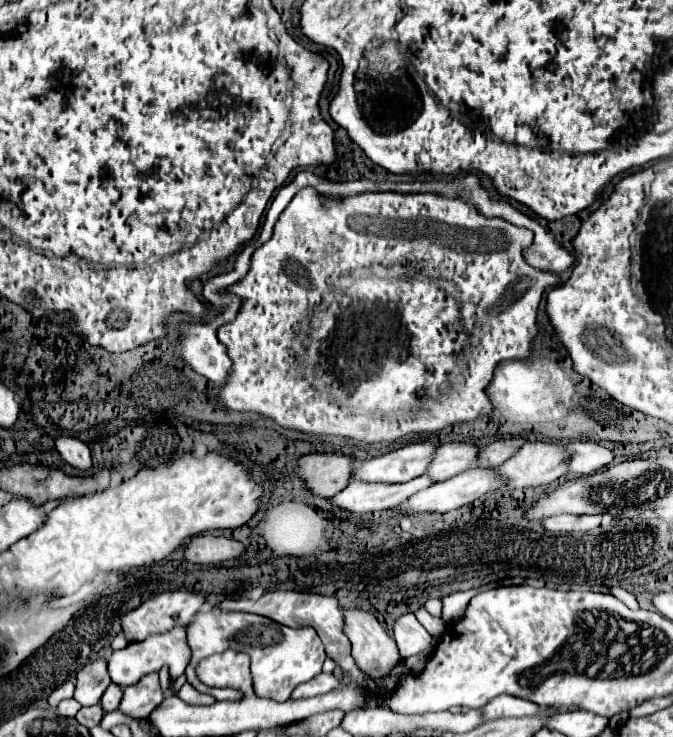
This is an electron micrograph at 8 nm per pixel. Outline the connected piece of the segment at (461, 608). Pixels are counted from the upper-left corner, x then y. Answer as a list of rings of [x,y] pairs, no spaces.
[[[467,590],[467,592],[457,592],[453,596],[443,598],[443,620],[447,624],[455,624],[465,616],[465,610],[469,606],[469,600],[477,594],[479,590]]]

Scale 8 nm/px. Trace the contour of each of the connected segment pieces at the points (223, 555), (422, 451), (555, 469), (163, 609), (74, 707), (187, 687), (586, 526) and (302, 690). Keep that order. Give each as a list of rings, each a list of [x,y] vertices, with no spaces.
[[[193,536],[185,546],[185,560],[193,564],[217,564],[223,560],[237,558],[243,552],[243,544],[223,536]]]
[[[415,442],[399,450],[387,452],[383,456],[355,462],[351,476],[353,480],[361,482],[407,482],[425,472],[429,456],[433,456],[433,452],[435,444]]]
[[[527,442],[497,468],[505,478],[503,490],[539,488],[565,474],[565,450],[559,442]]]
[[[171,590],[145,600],[139,608],[121,616],[121,632],[127,642],[141,642],[153,632],[167,632],[173,626],[187,626],[201,608],[203,594]]]
[[[71,698],[71,700],[63,700],[63,702],[57,706],[59,714],[61,714],[61,716],[67,716],[67,718],[73,718],[79,708],[81,708],[81,704],[79,704],[77,700],[73,700],[73,698]]]
[[[183,684],[183,688],[179,690],[177,696],[179,696],[183,702],[187,702],[187,704],[213,704],[213,702],[215,702],[213,696],[207,696],[207,694],[197,692],[191,684]]]
[[[559,514],[545,520],[545,528],[561,534],[561,532],[589,532],[601,524],[601,516],[573,516],[573,514]]]
[[[321,672],[319,676],[315,676],[313,680],[305,682],[305,684],[299,684],[293,694],[291,694],[291,700],[299,700],[299,698],[313,698],[313,696],[319,696],[319,694],[327,694],[331,690],[337,690],[341,684],[339,680],[333,676],[333,674],[325,674]]]

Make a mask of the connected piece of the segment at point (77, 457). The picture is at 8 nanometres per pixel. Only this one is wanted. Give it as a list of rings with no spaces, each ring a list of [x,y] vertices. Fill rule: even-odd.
[[[61,436],[61,438],[55,440],[55,446],[57,446],[61,458],[67,464],[71,464],[73,468],[77,468],[77,470],[89,470],[93,466],[91,450],[81,440],[69,438],[69,436]]]

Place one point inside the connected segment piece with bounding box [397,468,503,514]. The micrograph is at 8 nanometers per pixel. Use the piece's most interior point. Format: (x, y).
(462, 489)

